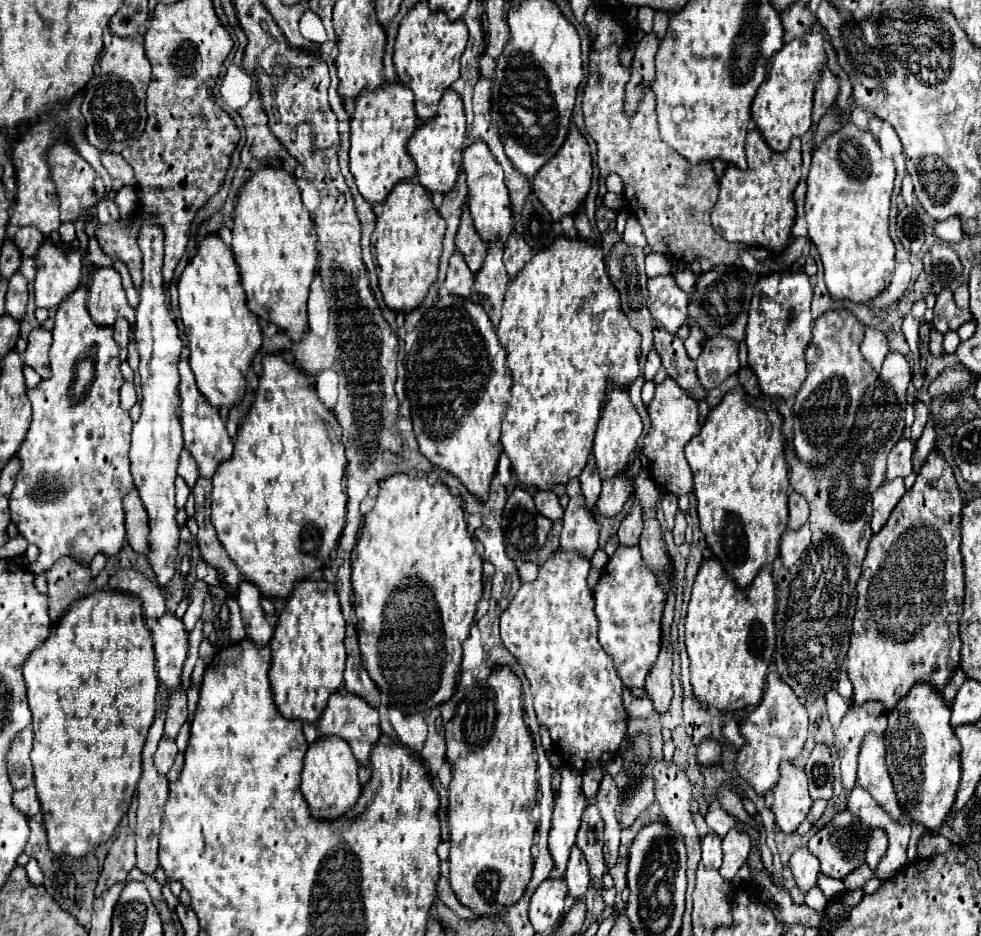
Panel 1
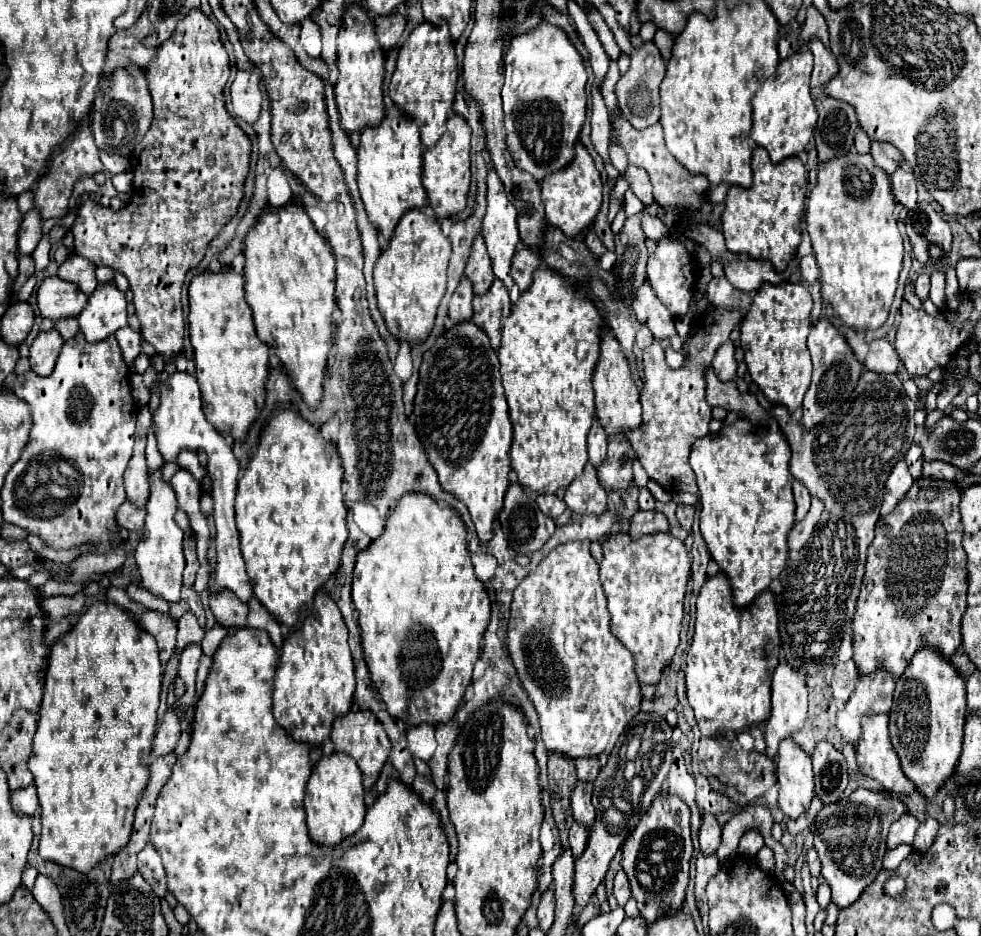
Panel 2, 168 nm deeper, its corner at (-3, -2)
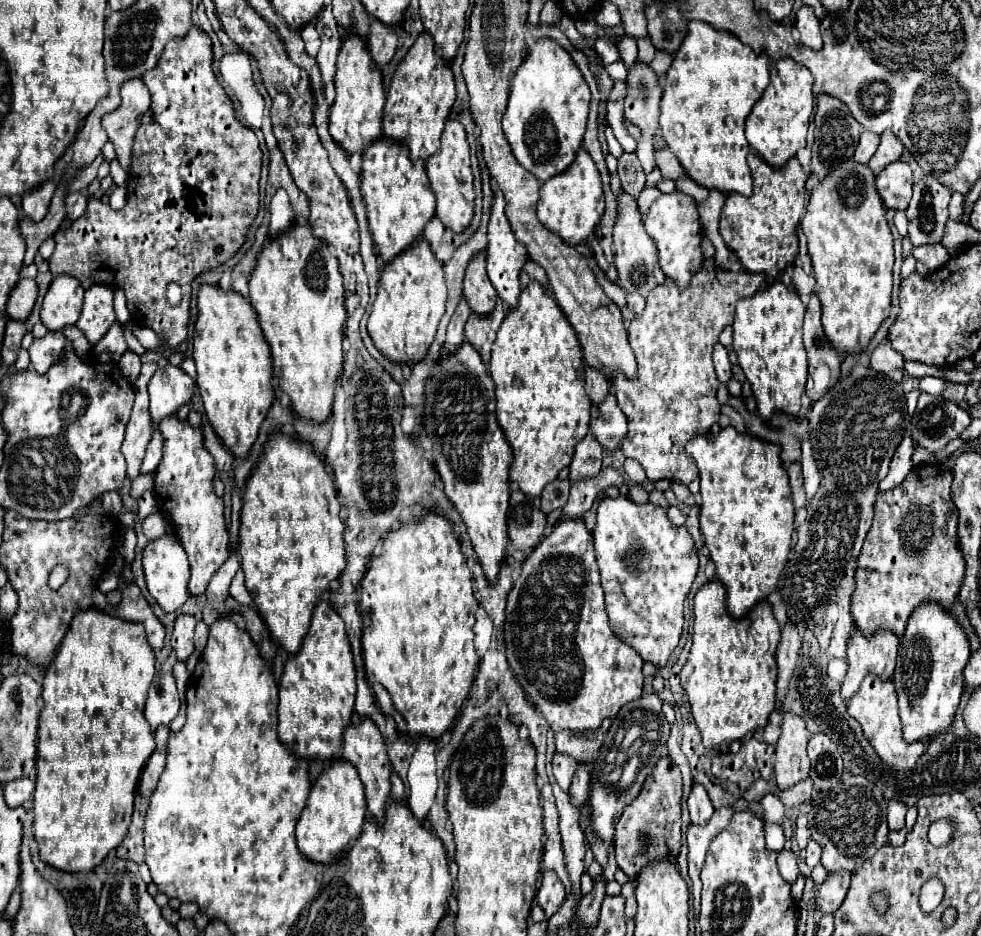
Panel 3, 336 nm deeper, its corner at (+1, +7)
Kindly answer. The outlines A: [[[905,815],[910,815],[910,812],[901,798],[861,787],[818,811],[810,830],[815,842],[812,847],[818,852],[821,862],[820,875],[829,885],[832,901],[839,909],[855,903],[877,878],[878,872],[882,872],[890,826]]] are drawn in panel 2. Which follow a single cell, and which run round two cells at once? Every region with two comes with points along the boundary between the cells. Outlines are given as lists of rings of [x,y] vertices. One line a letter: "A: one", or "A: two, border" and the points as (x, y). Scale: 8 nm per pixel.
A: one

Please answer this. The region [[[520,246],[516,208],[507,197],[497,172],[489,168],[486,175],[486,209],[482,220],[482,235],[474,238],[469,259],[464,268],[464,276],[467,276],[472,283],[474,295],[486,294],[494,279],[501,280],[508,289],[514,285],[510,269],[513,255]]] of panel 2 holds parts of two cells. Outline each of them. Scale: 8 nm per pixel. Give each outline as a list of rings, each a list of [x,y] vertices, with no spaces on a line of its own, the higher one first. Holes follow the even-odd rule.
[[[489,168],[486,175],[486,209],[482,220],[482,235],[487,252],[492,262],[492,270],[496,279],[501,280],[506,288],[514,285],[510,269],[513,255],[521,246],[517,225],[517,211],[505,192],[504,185],[494,169]]]
[[[477,235],[471,245],[469,259],[464,268],[464,276],[472,283],[474,295],[484,295],[496,277],[492,270],[492,262],[487,252],[483,235]]]

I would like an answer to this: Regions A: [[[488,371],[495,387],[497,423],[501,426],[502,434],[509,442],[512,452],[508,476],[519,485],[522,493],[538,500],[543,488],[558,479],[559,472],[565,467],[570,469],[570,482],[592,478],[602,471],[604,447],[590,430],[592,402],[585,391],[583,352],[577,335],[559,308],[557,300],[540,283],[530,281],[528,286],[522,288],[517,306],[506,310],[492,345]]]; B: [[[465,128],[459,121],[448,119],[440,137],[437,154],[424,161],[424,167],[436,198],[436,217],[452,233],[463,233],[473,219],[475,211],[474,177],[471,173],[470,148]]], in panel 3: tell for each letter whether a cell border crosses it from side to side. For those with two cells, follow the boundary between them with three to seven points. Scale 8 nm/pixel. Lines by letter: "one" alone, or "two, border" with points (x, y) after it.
A: two, border (590, 430), (574, 447), (568, 467)
B: one

